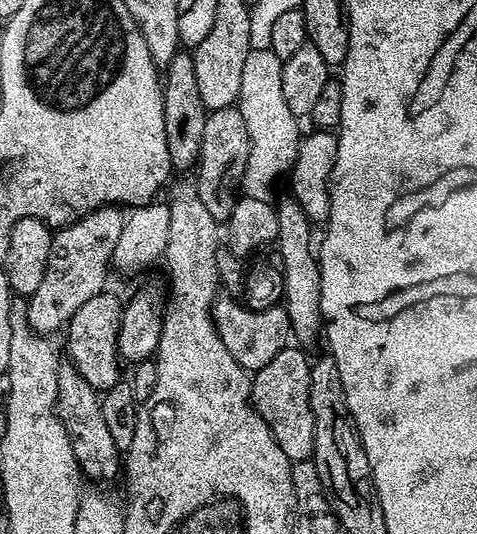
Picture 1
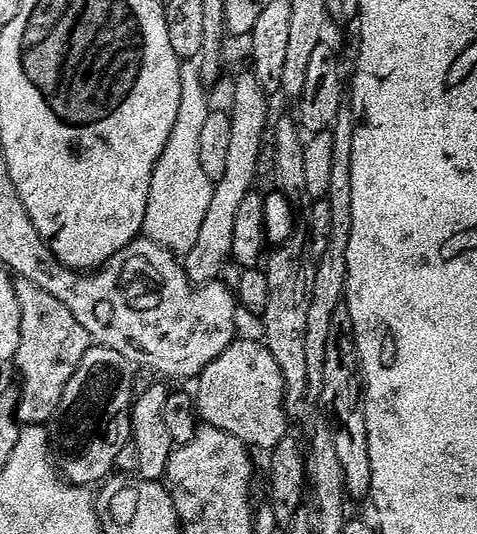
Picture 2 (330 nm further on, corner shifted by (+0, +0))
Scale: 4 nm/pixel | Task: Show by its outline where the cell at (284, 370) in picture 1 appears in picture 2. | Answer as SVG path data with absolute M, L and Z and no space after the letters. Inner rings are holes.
M233 340L230 346L226 346L226 350L222 350L222 354L218 354L218 358L214 358L214 362L210 362L201 370L200 375L195 377L194 384L196 384L196 388L194 387L196 410L203 423L234 434L234 438L238 438L253 449L270 450L284 436L289 435L287 416L289 413L284 402L282 370L278 370L274 354L270 354L268 347L260 340Z

